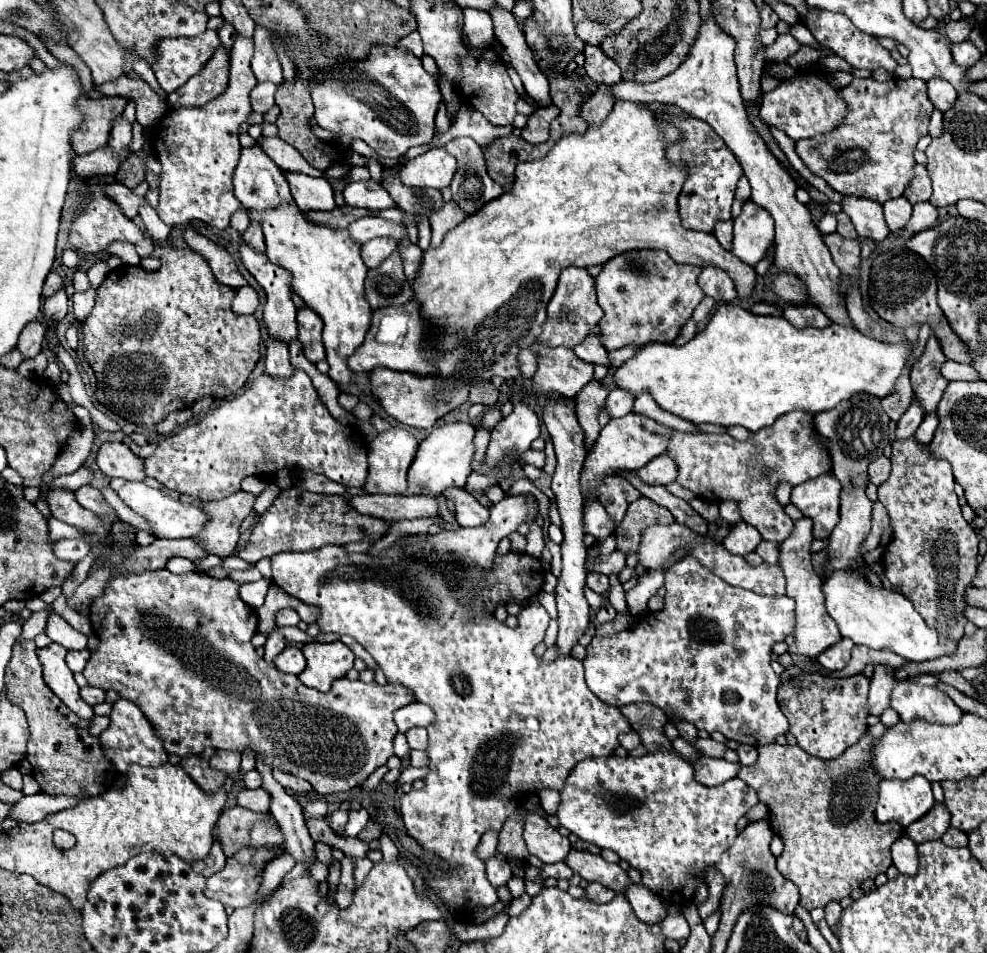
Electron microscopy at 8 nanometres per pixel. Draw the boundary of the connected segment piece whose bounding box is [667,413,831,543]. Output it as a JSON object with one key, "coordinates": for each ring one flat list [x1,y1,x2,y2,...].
{"coordinates":[[787,413,775,421,775,425,751,433,747,441,737,441,723,433,683,433,673,431,667,443,667,453,677,465,677,483,695,493,699,499,735,501,739,505,741,519,753,525,767,541,785,541,795,521,785,513,775,497,779,483,801,485,815,479,827,469,831,461,823,457,823,449,815,445,815,429,811,413]]}

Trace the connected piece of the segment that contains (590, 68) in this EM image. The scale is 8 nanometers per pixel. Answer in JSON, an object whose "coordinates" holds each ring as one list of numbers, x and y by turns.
{"coordinates":[[585,45,585,71,587,75,597,83,617,83,621,79,619,65,605,55,605,51,599,45]]}

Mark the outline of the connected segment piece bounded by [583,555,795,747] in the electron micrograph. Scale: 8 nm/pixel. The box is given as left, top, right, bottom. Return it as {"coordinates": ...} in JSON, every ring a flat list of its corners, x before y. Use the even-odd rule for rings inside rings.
{"coordinates":[[693,555,683,557,673,567,667,569,665,587,667,587,667,595,665,595,663,611,645,613,635,623,635,629,617,633,615,637,605,637,605,639,603,637,593,637,593,641,587,647,587,657,583,659,587,687,601,701,605,701,607,705,623,707,623,705,629,705,629,703,635,703,635,701,649,701,653,705,659,705,667,715,675,715,675,717,679,717,683,721,693,723,697,729,705,729,709,733,721,731,727,739,735,739,739,743,747,743,747,745,753,745,753,747,759,747,759,745,765,745,765,743,773,743,777,735,787,733,789,723,787,723,785,715,781,713,781,709,777,705,777,699,775,699,777,689,779,689,779,675,773,673,769,663,771,663,771,647,777,641,783,641,795,629,795,601,791,597,787,597,787,595,783,595,783,597,765,597,765,595,757,595,753,591,745,591,745,589,733,587,733,585,725,583,723,579,719,579,717,575,713,575,709,569,705,569,705,565,695,561]]}

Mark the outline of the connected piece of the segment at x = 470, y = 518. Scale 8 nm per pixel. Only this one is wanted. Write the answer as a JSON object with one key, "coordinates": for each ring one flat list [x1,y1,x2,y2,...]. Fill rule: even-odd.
{"coordinates":[[449,489,445,497,453,499,457,505,457,521,461,527,479,527,489,521,489,509,483,507,465,489]]}

